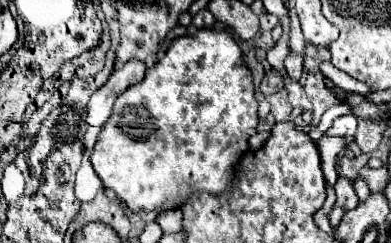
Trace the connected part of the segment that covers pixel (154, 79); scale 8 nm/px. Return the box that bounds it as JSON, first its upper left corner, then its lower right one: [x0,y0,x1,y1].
[92,28,258,212]

